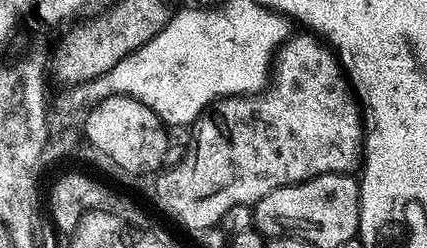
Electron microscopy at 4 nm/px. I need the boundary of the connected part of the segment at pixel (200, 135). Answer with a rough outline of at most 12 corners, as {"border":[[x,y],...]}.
{"border":[[290,35],[267,87],[195,121],[156,177],[185,228],[352,173],[363,108],[334,49]]}

